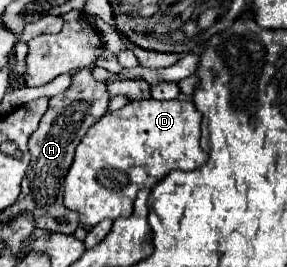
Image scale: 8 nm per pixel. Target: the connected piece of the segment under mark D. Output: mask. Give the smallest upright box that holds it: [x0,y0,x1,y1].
[64,100,208,226]

